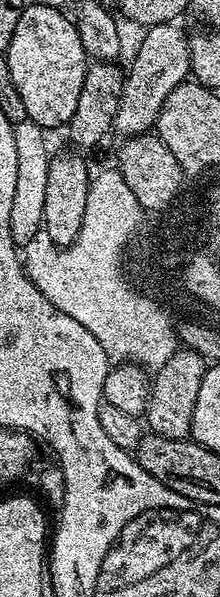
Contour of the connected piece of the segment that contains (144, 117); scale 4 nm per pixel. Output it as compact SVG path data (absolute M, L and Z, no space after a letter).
M172 22L158 23L156 26L147 27L143 31L144 39L132 58L132 67L126 70L120 87L120 103L112 121L112 130L121 134L121 139L127 140L137 135L149 133L155 127L158 116L162 112L162 104L166 104L166 96L178 88L189 77L192 65L188 59L188 40L183 29Z

